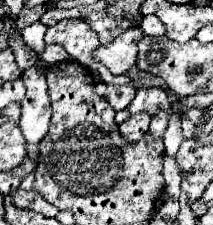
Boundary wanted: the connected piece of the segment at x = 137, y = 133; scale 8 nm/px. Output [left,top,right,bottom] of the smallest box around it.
[120,113,150,141]

